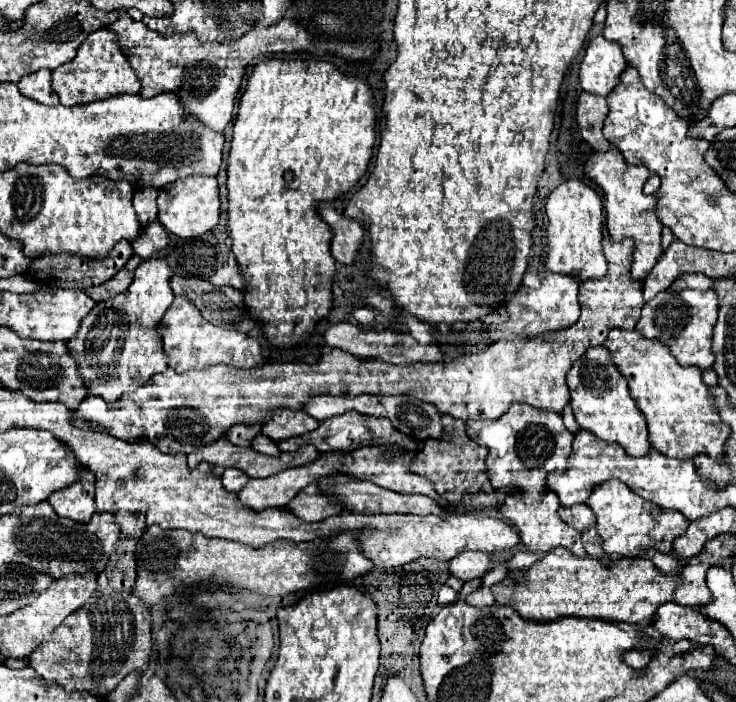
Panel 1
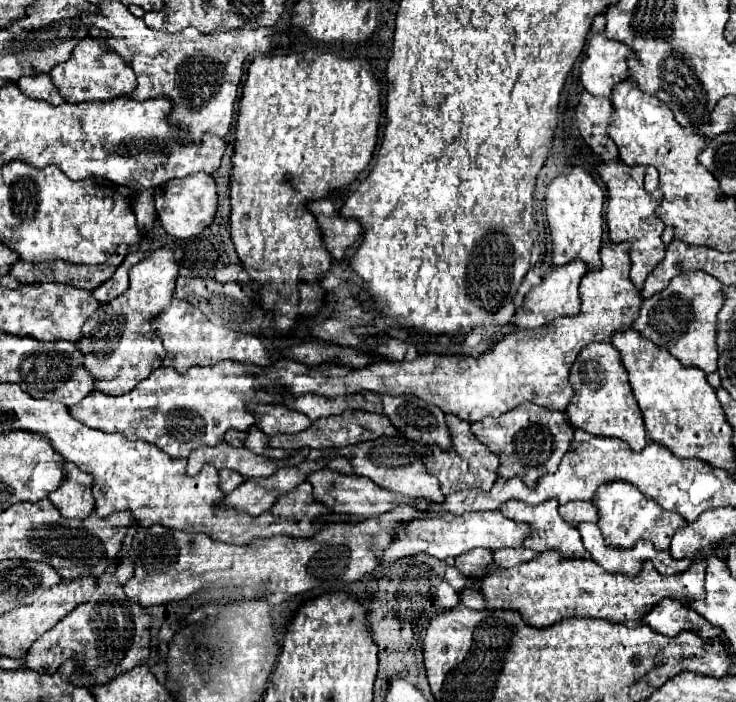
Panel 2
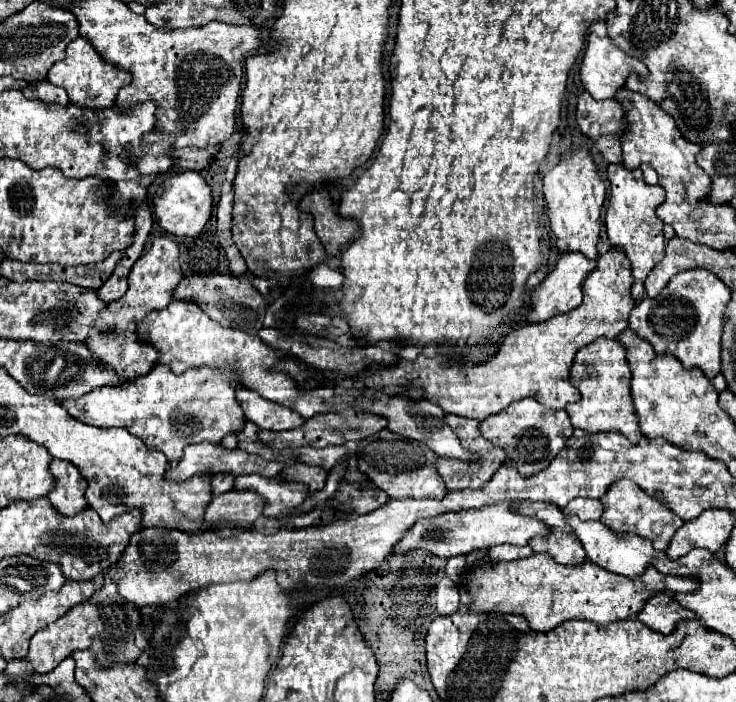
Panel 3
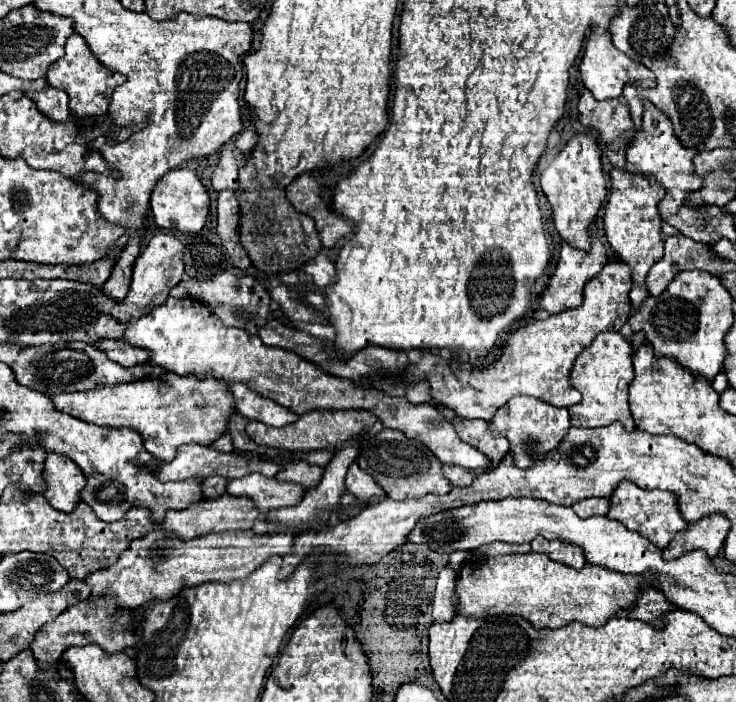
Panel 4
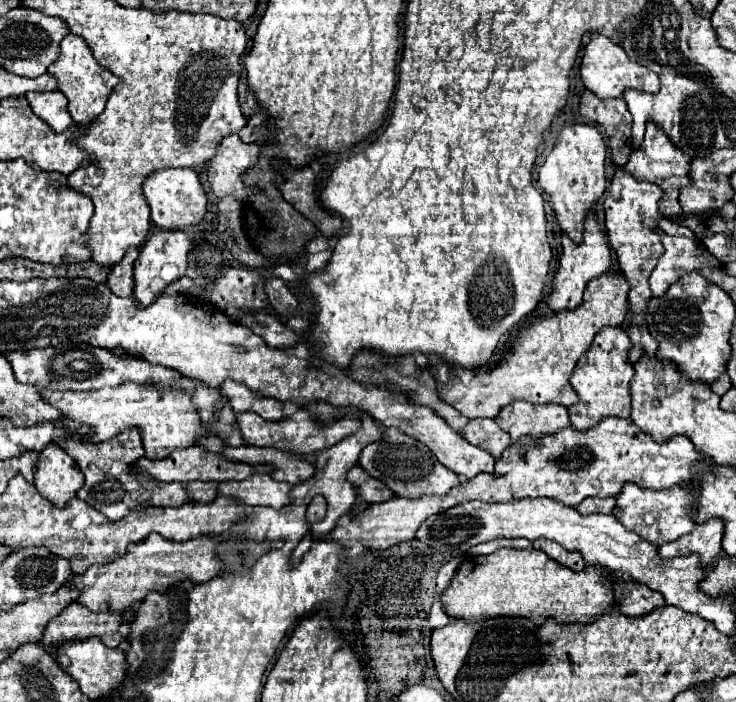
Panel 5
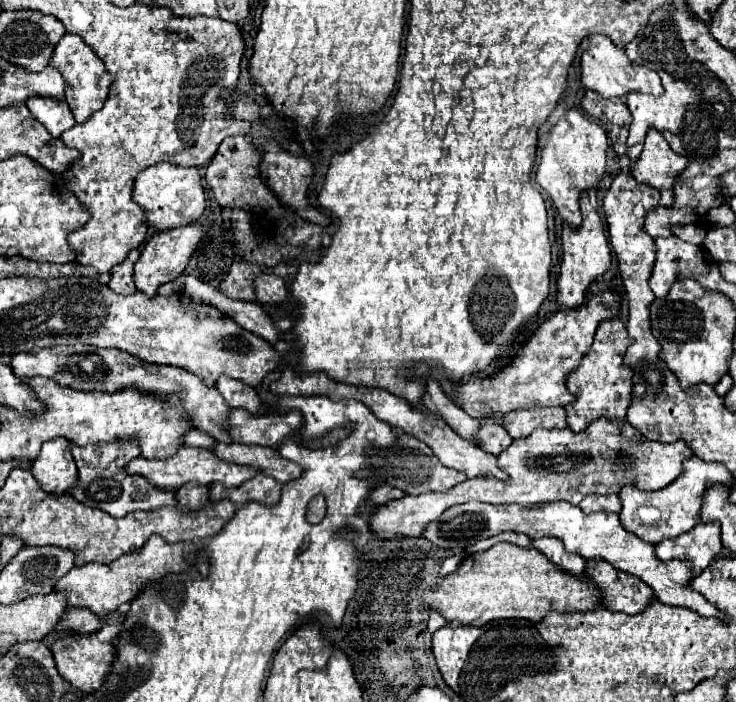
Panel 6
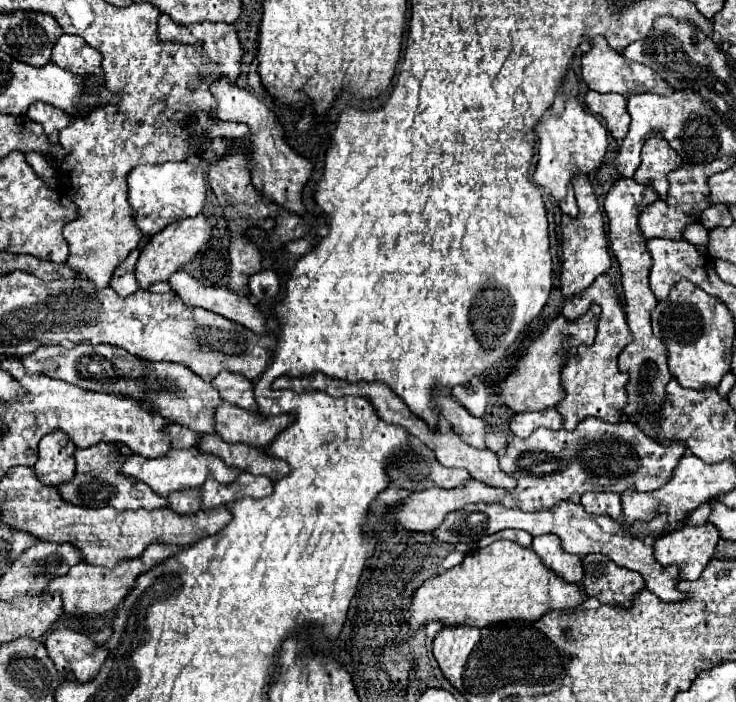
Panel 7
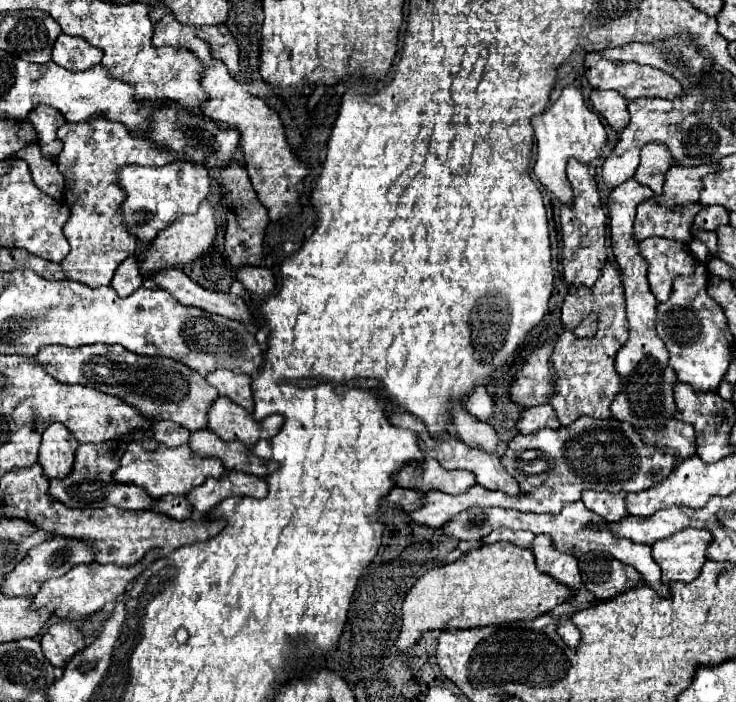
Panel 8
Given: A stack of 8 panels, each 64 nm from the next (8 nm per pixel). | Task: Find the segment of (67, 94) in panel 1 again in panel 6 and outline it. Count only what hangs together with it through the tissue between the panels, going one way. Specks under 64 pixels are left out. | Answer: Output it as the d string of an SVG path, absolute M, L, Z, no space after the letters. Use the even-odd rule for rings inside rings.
M64 34L62 40L54 48L50 64L54 68L58 68L60 72L64 72L64 78L68 80L68 106L70 106L76 122L88 120L88 116L92 116L92 112L96 112L104 106L112 76L108 76L102 60L96 56L96 52L80 36Z

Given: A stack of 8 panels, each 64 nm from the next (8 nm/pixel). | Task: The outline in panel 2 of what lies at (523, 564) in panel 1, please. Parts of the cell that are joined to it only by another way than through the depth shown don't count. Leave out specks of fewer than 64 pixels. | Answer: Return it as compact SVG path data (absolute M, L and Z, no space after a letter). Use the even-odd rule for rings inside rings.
M524 546L522 548L500 548L494 552L494 564L500 568L510 568L510 566L532 560L534 556L536 556L536 552L528 550Z

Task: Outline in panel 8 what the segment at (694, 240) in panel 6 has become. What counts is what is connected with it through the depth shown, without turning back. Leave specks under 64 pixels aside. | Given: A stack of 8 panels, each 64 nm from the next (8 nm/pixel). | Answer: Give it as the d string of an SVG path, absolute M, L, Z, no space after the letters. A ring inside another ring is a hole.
M697 230L693 232L693 238L704 240L704 243L710 250L711 256L713 258L718 258L717 235L715 231Z

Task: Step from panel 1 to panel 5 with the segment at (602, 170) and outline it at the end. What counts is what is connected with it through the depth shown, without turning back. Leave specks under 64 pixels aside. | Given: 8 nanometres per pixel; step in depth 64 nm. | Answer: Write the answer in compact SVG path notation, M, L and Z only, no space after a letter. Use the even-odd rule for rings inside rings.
M620 168L612 178L610 192L604 200L608 242L616 250L620 270L622 270L624 278L630 284L628 302L630 302L632 322L630 322L628 334L634 342L632 348L630 348L630 362L636 362L642 356L656 356L656 350L658 350L658 342L648 332L648 326L646 326L646 320L644 320L644 316L646 316L644 310L646 310L646 304L652 298L652 292L650 292L650 286L648 286L650 272L656 266L656 260L660 258L660 252L664 252L664 248L660 244L660 236L654 234L654 226L662 218L662 214L658 210L658 200L660 198L662 198L662 190L656 184L638 182L638 180L632 178L630 172Z

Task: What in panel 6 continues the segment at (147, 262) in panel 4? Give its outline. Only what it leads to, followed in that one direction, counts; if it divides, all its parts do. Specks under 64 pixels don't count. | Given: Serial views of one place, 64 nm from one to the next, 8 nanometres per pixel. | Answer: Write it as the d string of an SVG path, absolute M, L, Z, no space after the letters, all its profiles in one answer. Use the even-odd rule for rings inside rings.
M192 222L192 224L180 226L180 228L170 228L170 230L164 230L164 232L154 234L148 240L148 244L144 246L140 260L134 264L134 282L136 282L136 288L140 292L144 292L146 296L156 294L156 288L160 284L170 282L180 272L184 272L190 256L194 254L194 250L202 242L202 238L204 238L204 230L202 230L202 226L198 222Z

